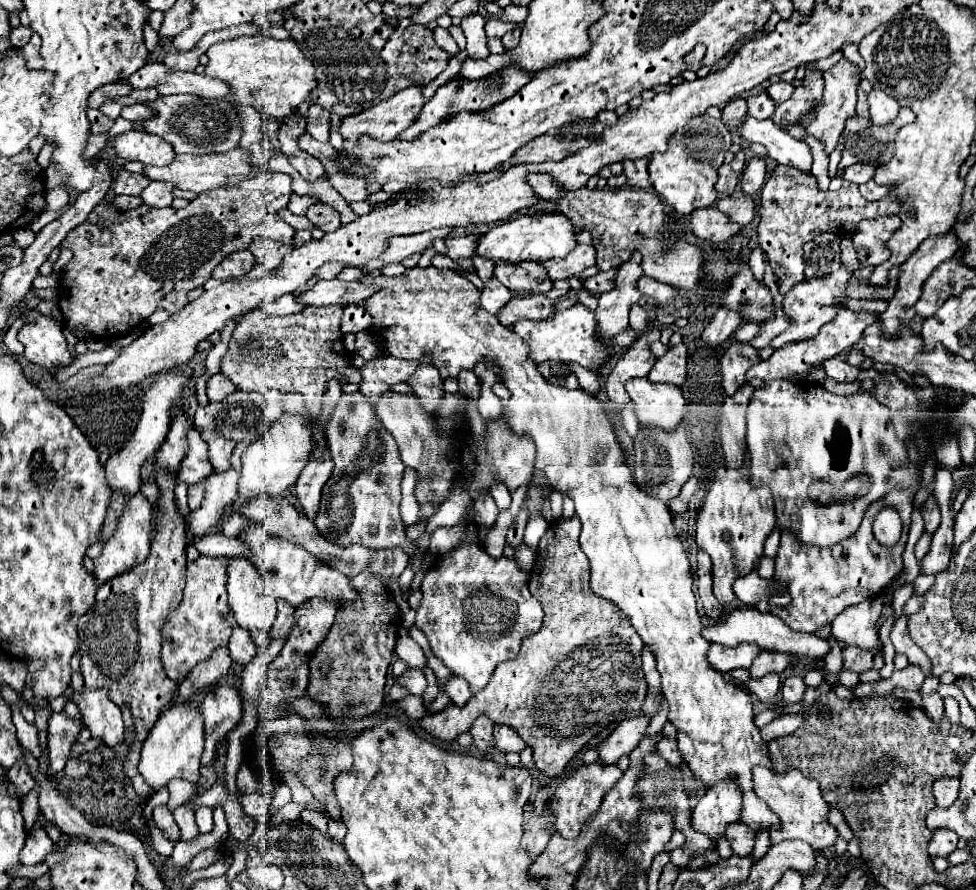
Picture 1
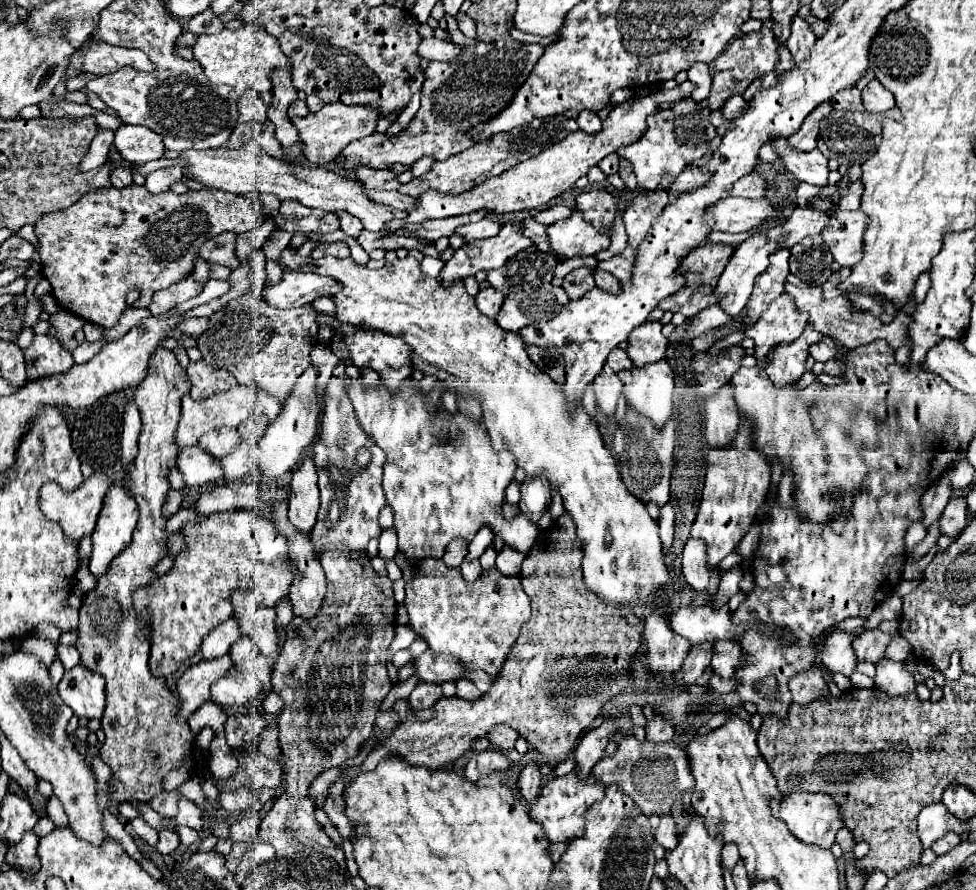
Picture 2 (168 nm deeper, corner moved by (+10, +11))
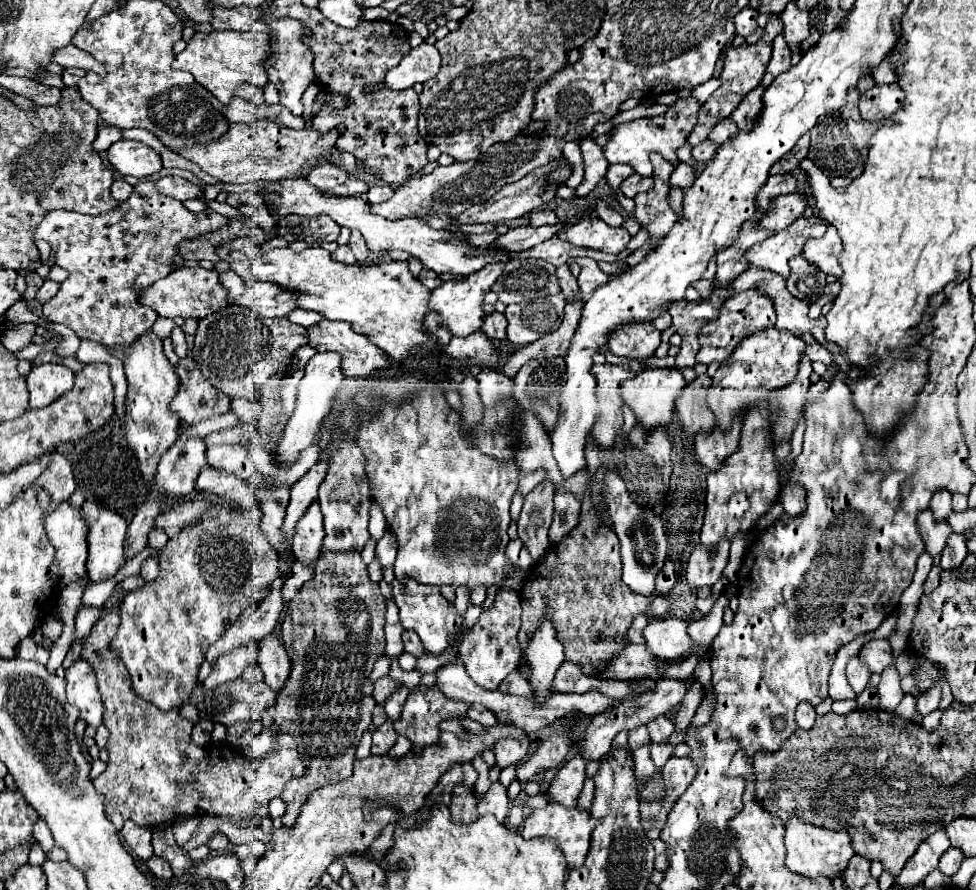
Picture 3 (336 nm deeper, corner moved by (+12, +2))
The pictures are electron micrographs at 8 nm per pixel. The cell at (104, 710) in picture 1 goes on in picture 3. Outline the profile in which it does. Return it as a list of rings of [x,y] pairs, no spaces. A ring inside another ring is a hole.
[[[76,660],[68,670],[66,670],[66,694],[72,706],[80,710],[80,718],[88,722],[90,726],[98,728],[102,724],[102,714],[104,714],[104,704],[100,700],[98,684],[94,670],[86,660]]]

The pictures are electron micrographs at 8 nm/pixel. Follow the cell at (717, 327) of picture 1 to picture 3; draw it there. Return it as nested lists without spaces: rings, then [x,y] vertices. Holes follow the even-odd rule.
[[[818,216],[800,218],[790,228],[772,234],[760,244],[754,244],[746,252],[746,258],[750,266],[766,268],[780,276],[788,276],[790,274],[788,260],[802,252],[802,246],[808,238],[820,238],[826,232],[826,228],[828,228],[826,222]]]

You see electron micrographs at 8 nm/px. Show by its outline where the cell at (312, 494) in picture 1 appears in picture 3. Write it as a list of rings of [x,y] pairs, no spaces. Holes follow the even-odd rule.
[[[314,502],[296,526],[296,536],[294,536],[296,560],[302,564],[314,564],[320,558],[322,540],[324,540],[322,512],[318,508],[318,502]]]

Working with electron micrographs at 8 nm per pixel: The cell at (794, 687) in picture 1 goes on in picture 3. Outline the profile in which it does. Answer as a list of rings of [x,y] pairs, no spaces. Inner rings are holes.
[[[808,702],[798,704],[798,708],[796,708],[796,724],[798,724],[800,728],[804,728],[804,730],[810,730],[810,728],[814,726],[814,720],[816,720],[816,710],[814,710],[814,706],[808,704]]]

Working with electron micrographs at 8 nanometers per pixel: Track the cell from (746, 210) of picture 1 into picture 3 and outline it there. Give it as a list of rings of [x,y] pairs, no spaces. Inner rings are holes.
[[[780,174],[780,176],[770,176],[766,186],[762,188],[760,196],[758,196],[758,206],[760,208],[770,208],[770,200],[782,194],[790,194],[796,192],[798,180],[792,174]]]

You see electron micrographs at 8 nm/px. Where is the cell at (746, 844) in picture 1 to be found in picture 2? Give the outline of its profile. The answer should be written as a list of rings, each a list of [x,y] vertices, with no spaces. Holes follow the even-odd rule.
[[[724,843],[724,847],[722,847],[722,863],[732,869],[738,859],[740,859],[738,845],[736,843]]]

